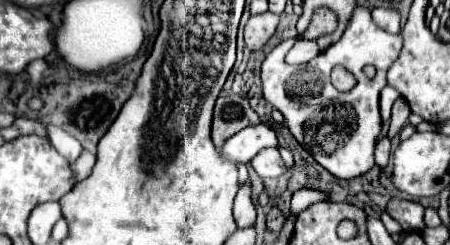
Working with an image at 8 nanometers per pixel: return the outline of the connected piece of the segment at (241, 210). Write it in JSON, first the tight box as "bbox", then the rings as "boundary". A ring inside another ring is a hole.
{"bbox":[233,180,255,228],"boundary":[[[247,180],[245,184],[239,184],[233,214],[235,214],[235,222],[239,228],[251,226],[255,222],[255,204],[251,198],[251,180]]]}

